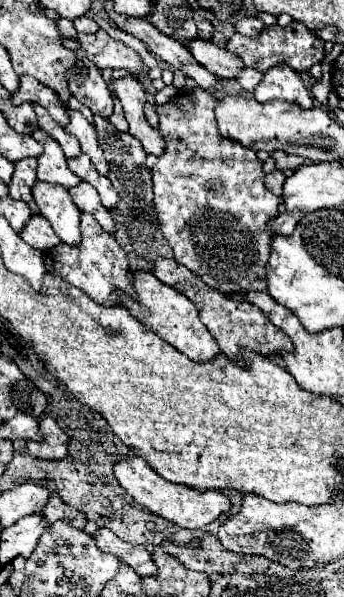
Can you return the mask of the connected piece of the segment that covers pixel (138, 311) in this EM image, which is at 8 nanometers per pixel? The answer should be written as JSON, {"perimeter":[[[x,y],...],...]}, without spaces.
{"perimeter":[[[137,271],[133,275],[133,287],[139,295],[139,301],[133,301],[125,295],[121,299],[123,299],[123,305],[129,309],[129,313],[135,319],[143,321],[145,327],[153,329],[153,333],[161,335],[161,339],[165,339],[169,345],[173,345],[181,353],[189,355],[195,363],[209,363],[221,355],[217,341],[211,337],[207,327],[199,319],[197,307],[183,293],[175,291],[173,287],[167,287],[157,277],[153,277],[151,273],[145,273],[145,271]]]}

